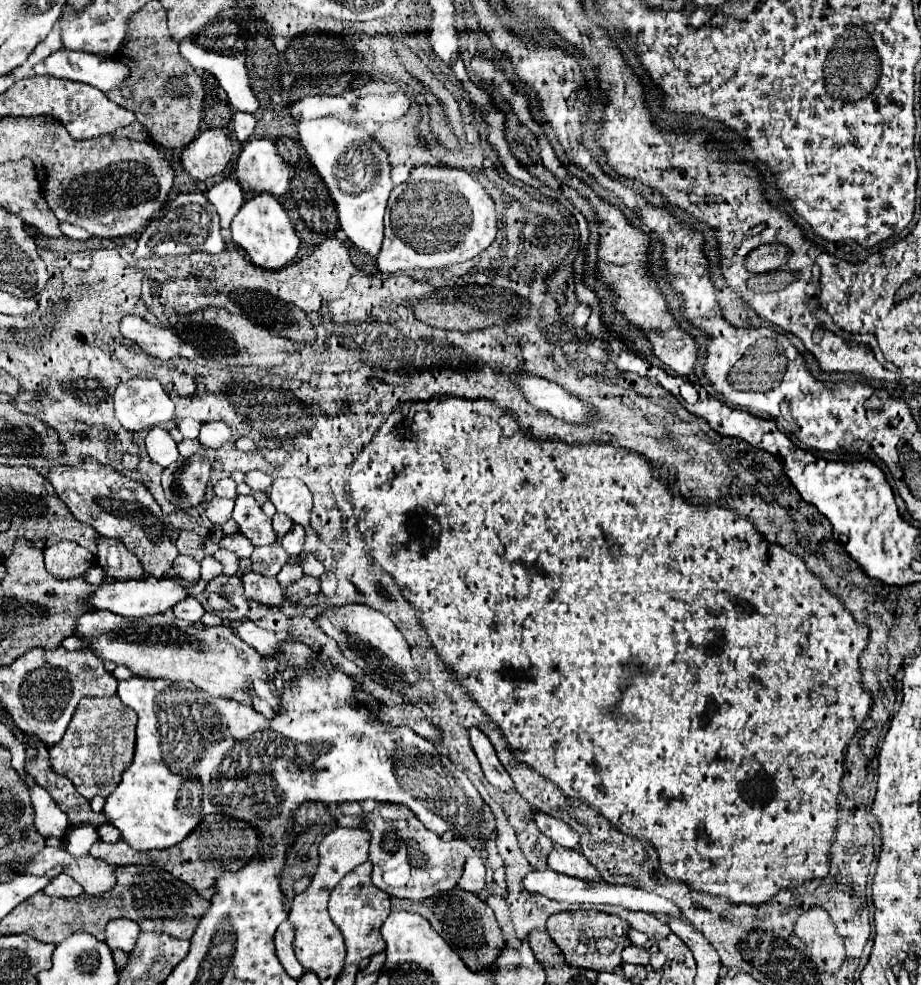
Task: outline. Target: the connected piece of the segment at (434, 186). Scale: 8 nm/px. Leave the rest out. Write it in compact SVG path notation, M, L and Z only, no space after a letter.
M417 166L411 170L411 180L391 190L377 268L383 274L395 274L409 268L459 264L483 252L495 240L495 234L495 204L471 174L447 166Z

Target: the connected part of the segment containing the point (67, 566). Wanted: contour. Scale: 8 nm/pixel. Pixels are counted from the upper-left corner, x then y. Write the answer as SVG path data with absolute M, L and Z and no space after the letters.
M59 542L45 550L45 566L57 578L81 576L95 564L95 556L75 542Z

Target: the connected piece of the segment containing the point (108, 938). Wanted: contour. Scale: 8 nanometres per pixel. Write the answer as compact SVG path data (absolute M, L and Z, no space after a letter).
M115 918L105 928L105 944L113 948L121 948L125 952L131 952L131 946L135 946L135 938L139 934L139 926L127 918Z

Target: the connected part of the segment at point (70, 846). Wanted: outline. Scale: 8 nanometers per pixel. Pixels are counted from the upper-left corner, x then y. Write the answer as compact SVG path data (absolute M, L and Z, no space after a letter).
M81 822L77 826L69 827L65 836L66 850L74 856L87 855L93 842L101 840L99 836L99 824Z

